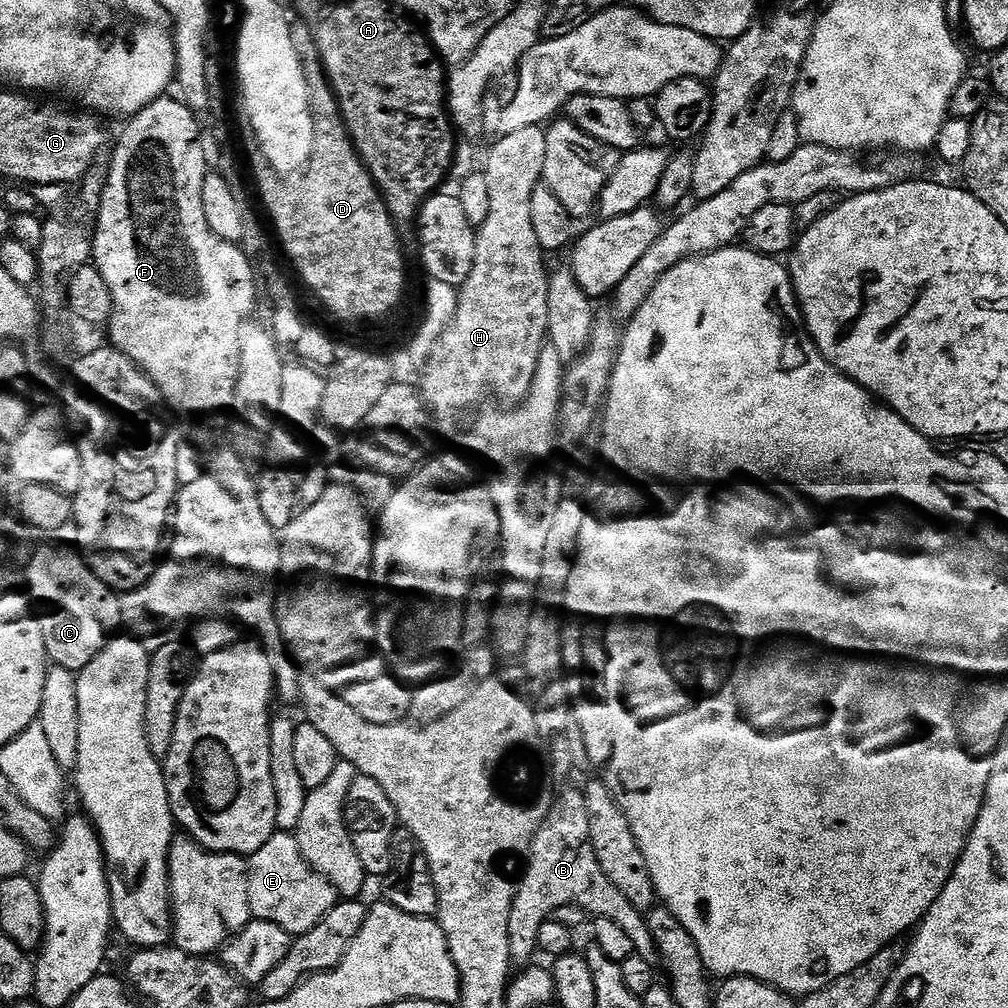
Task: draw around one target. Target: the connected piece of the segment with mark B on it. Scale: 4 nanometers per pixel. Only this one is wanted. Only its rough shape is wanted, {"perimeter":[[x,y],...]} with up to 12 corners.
{"perimeter":[[579,787],[553,799],[510,906],[527,965],[562,906],[610,918],[653,966],[645,913],[602,874]]}

